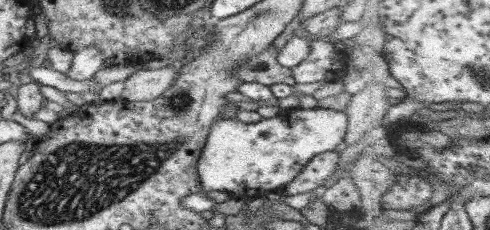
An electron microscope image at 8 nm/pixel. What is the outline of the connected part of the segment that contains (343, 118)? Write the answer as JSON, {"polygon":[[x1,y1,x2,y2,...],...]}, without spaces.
{"polygon":[[315,107,286,109,275,118,245,124,235,118,219,118,206,138,198,160,202,190,228,192,231,197,248,199,275,196,297,178,316,154,332,151,344,140,348,116,344,111]]}

